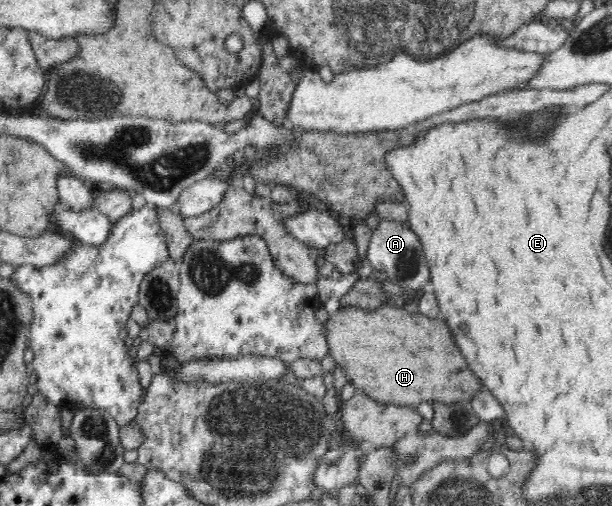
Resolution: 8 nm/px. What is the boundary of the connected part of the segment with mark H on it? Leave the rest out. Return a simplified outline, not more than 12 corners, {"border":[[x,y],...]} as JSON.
{"border":[[341,307],[324,324],[348,382],[379,402],[483,390],[445,319]]}

